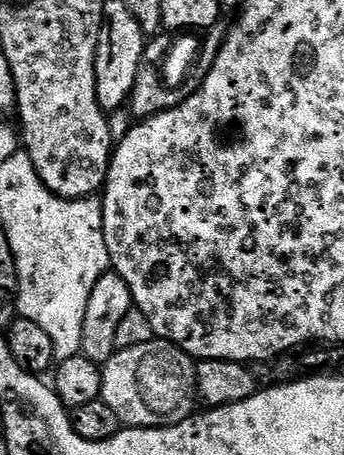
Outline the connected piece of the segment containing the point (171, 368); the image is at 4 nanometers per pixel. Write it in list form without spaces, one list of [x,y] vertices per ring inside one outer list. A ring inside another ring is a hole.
[[[155,340],[136,344],[136,348],[117,349],[101,371],[100,400],[116,412],[123,427],[153,430],[155,426],[173,426],[195,405],[195,363],[171,342]]]

